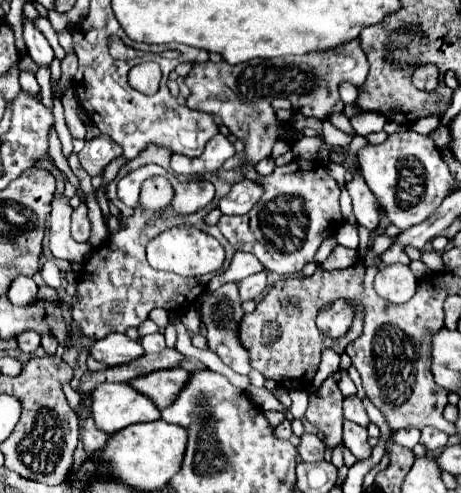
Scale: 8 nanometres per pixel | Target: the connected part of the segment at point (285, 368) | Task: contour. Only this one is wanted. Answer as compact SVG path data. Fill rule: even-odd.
M357 260L353 266L345 270L321 270L317 268L313 276L309 278L287 278L275 282L269 292L263 296L263 300L257 304L253 314L243 316L239 326L239 338L241 346L249 350L251 366L259 370L265 378L275 380L279 386L293 390L293 388L309 388L313 382L313 376L321 362L321 352L325 348L335 350L337 354L345 352L345 346L361 336L363 330L363 314L357 312L353 318L351 330L333 340L319 332L315 326L315 316L319 306L329 304L335 298L357 298L363 294L363 276L365 276L365 262Z

